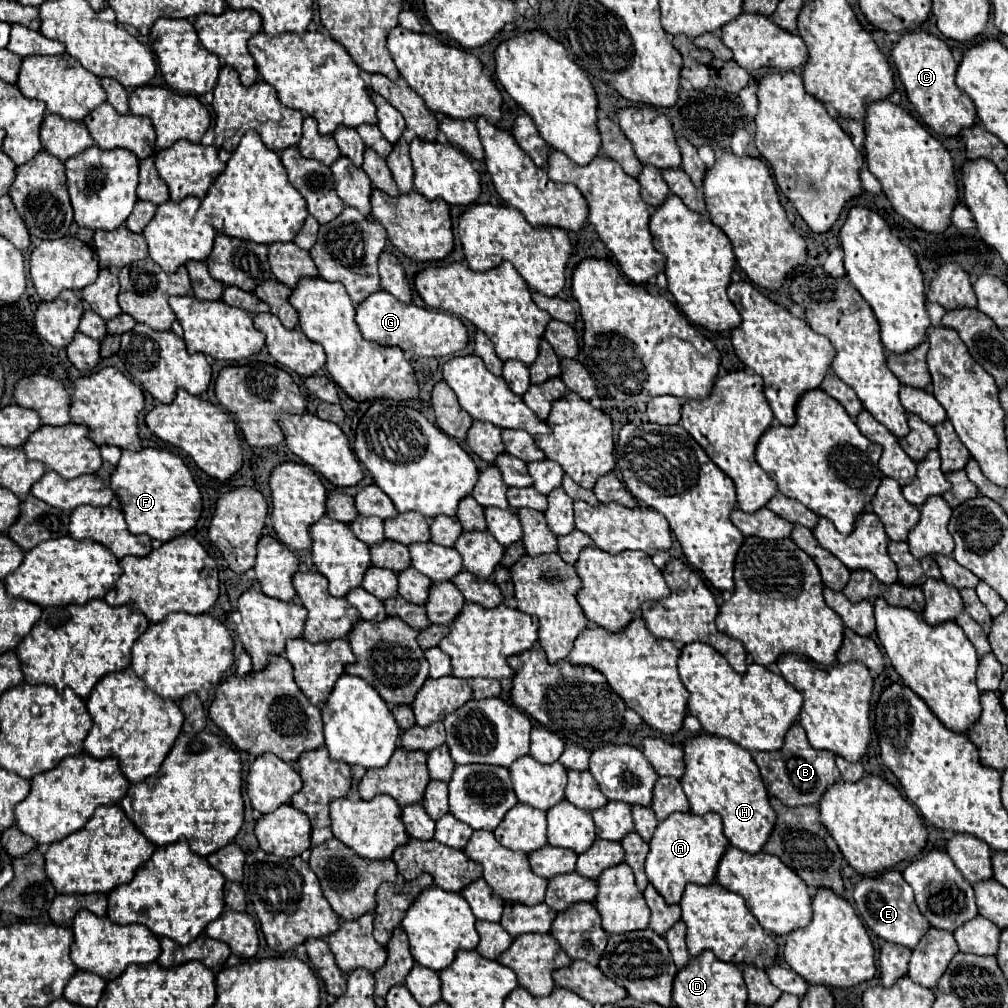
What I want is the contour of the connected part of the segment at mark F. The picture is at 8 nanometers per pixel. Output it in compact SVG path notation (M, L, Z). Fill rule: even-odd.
M122 450L122 458L110 478L110 488L116 492L116 498L122 506L128 530L132 534L148 534L160 542L168 542L192 530L202 514L202 494L194 482L192 472L182 462L182 458L166 450Z

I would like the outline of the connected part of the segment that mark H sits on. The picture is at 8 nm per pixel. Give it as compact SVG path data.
M700 734L686 740L684 760L686 772L680 784L688 796L690 810L698 816L708 812L720 814L724 820L724 836L732 846L748 854L762 852L762 846L768 842L774 830L776 812L770 806L766 784L760 778L760 770L754 764L752 754L728 738Z

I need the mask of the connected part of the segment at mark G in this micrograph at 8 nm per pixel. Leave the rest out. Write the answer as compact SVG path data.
M384 290L370 294L370 298L356 308L356 322L366 340L376 344L398 344L410 356L450 356L464 350L468 344L468 330L458 318L446 312L404 304Z

